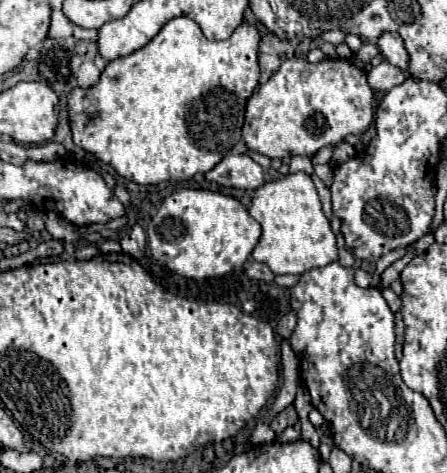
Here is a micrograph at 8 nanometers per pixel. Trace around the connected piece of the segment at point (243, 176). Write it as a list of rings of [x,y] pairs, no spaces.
[[[247,154],[225,156],[205,176],[207,180],[213,180],[217,184],[243,190],[257,190],[259,186],[263,186],[263,182],[267,182],[267,170],[251,160]]]

